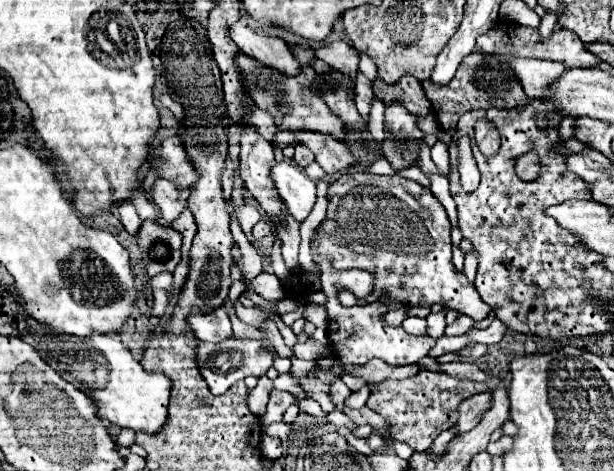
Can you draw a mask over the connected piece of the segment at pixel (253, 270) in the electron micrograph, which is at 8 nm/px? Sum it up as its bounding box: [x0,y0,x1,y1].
[231,216,261,282]

